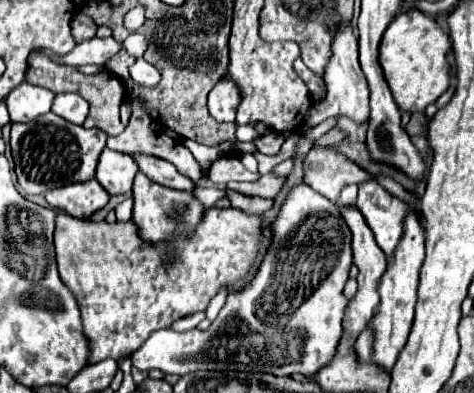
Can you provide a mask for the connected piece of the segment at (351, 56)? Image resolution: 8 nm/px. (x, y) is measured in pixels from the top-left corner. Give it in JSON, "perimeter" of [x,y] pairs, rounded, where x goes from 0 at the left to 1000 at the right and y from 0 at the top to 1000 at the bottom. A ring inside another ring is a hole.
{"perimeter":[[[728,61],[707,87],[703,142],[698,142],[698,158],[694,158],[694,168],[686,178],[690,249],[686,249],[686,260],[660,262],[654,270],[641,300],[641,316],[665,323],[688,300],[709,293],[732,295],[745,310],[753,310],[757,321],[778,305],[778,219],[774,219],[770,193],[766,193],[766,178],[757,168],[753,142],[757,142],[753,137],[753,97],[745,92],[741,66]]]}

